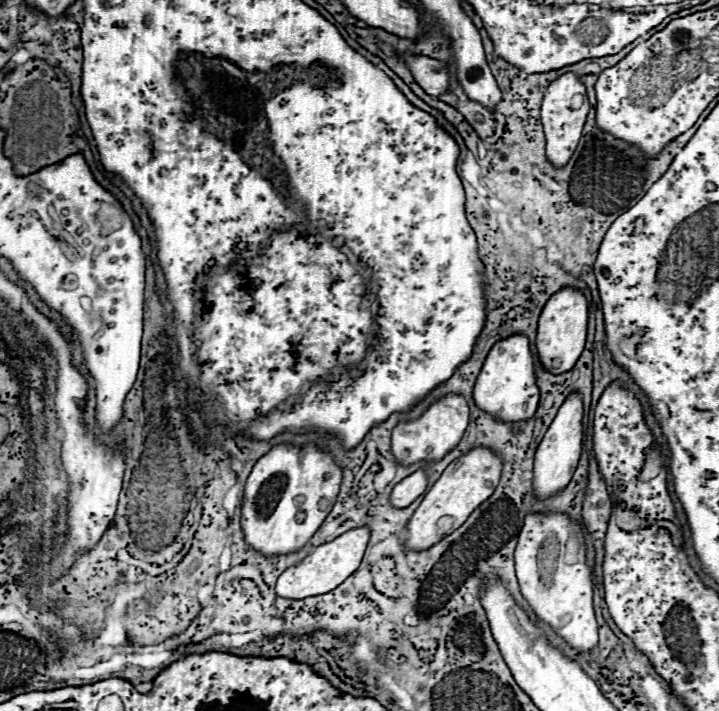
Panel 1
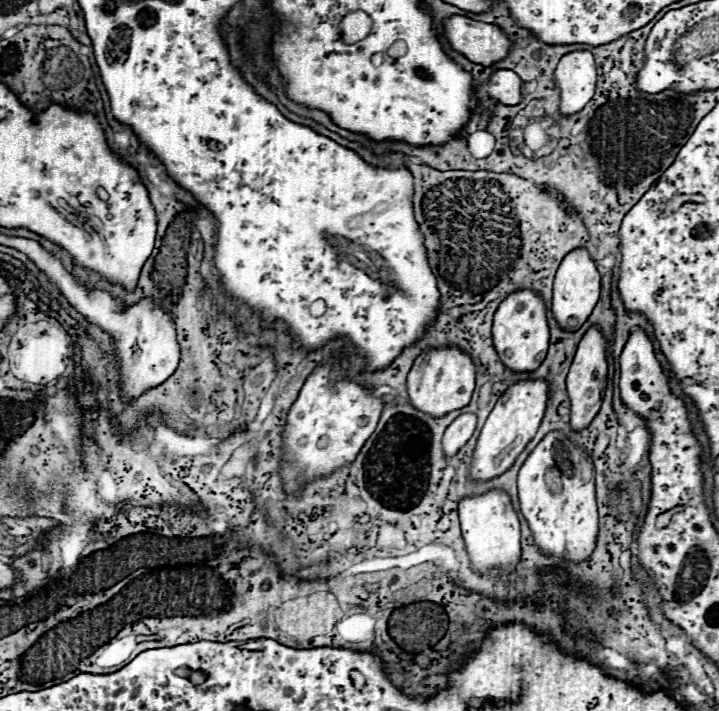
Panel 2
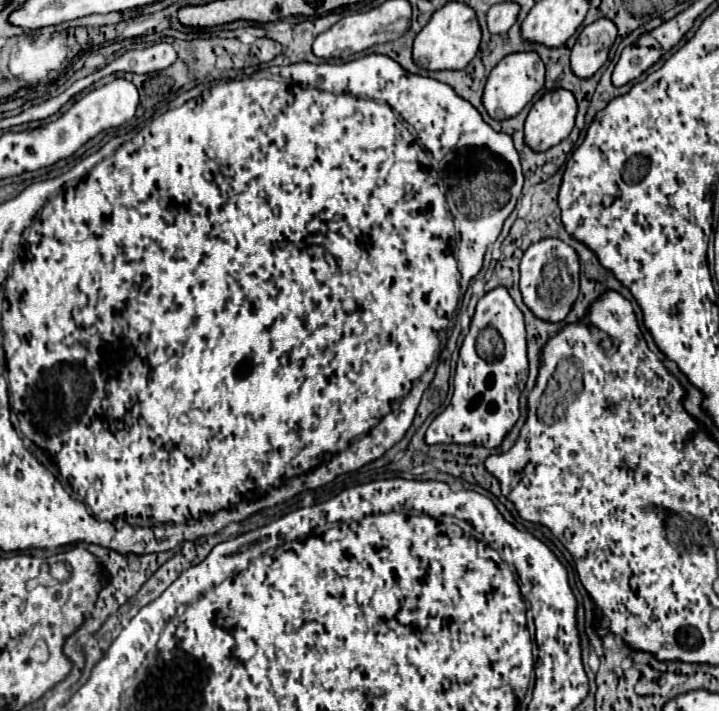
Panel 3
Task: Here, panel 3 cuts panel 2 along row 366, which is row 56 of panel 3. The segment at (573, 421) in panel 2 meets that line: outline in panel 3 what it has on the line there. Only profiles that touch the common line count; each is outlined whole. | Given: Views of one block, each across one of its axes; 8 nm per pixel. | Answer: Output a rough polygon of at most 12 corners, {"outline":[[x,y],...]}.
{"outline":[[584,26],[570,54],[572,72],[590,78],[608,60],[616,26]]}

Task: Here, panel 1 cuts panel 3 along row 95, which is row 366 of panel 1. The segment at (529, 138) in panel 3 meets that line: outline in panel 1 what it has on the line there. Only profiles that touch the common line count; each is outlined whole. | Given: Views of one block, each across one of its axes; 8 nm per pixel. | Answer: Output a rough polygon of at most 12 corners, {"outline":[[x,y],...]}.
{"outline":[[564,286],[542,310],[536,348],[552,374],[584,350],[588,300]]}

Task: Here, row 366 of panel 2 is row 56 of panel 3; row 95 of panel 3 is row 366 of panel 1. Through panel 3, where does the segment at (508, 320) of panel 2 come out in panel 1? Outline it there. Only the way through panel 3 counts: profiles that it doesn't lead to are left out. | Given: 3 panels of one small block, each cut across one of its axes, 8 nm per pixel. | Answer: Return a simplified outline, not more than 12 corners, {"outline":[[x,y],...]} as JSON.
{"outline":[[512,334],[488,352],[476,406],[518,422],[540,390],[528,338]]}

